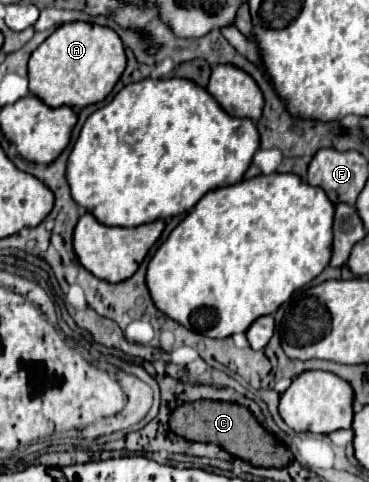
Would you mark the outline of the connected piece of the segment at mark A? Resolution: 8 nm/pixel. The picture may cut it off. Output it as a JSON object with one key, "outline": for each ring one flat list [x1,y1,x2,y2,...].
{"outline":[[92,22,62,24,50,38,46,38,30,56,28,76,30,94,40,98,50,108,72,106,86,108,102,102,126,68,126,54,120,36,108,28]]}

